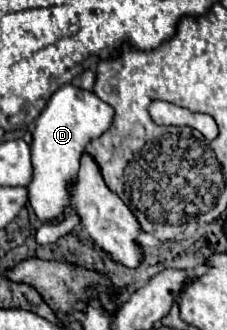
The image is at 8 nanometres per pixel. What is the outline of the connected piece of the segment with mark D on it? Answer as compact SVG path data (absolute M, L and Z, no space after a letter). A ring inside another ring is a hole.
M67 83L51 95L47 107L35 121L31 143L33 179L31 185L27 185L29 203L33 205L33 211L41 221L53 221L69 205L67 183L75 181L77 177L75 173L79 171L79 157L91 139L97 139L109 129L111 121L113 109L105 101L99 101L93 91Z

